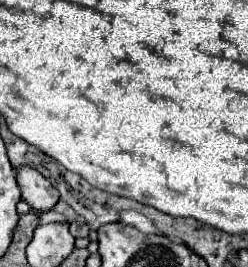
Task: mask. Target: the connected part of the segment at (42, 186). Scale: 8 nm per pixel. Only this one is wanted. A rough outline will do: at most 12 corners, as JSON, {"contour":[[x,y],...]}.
{"contour":[[30,167],[16,171],[22,199],[34,211],[50,211],[58,191]]}

